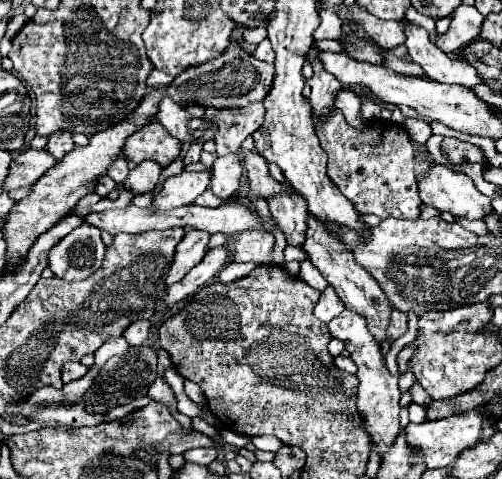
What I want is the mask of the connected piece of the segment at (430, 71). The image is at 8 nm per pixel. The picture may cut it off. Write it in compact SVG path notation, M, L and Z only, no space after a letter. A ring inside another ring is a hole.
M410 25L406 29L406 43L408 55L414 63L418 63L432 81L450 83L450 85L464 85L474 89L482 83L478 71L470 67L470 63L460 61L458 57L450 57L440 51L436 45L428 41L428 33L422 27Z

